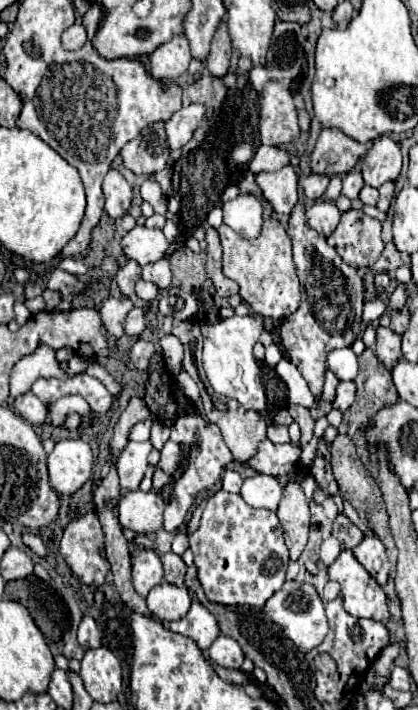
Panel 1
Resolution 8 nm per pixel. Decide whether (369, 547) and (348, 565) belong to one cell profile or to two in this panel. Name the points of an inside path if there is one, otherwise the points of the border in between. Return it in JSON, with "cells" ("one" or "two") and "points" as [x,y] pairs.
{"cells":"two","points":[[352,550],[356,560],[362,564],[368,571],[368,574],[380,586],[384,587]]}

